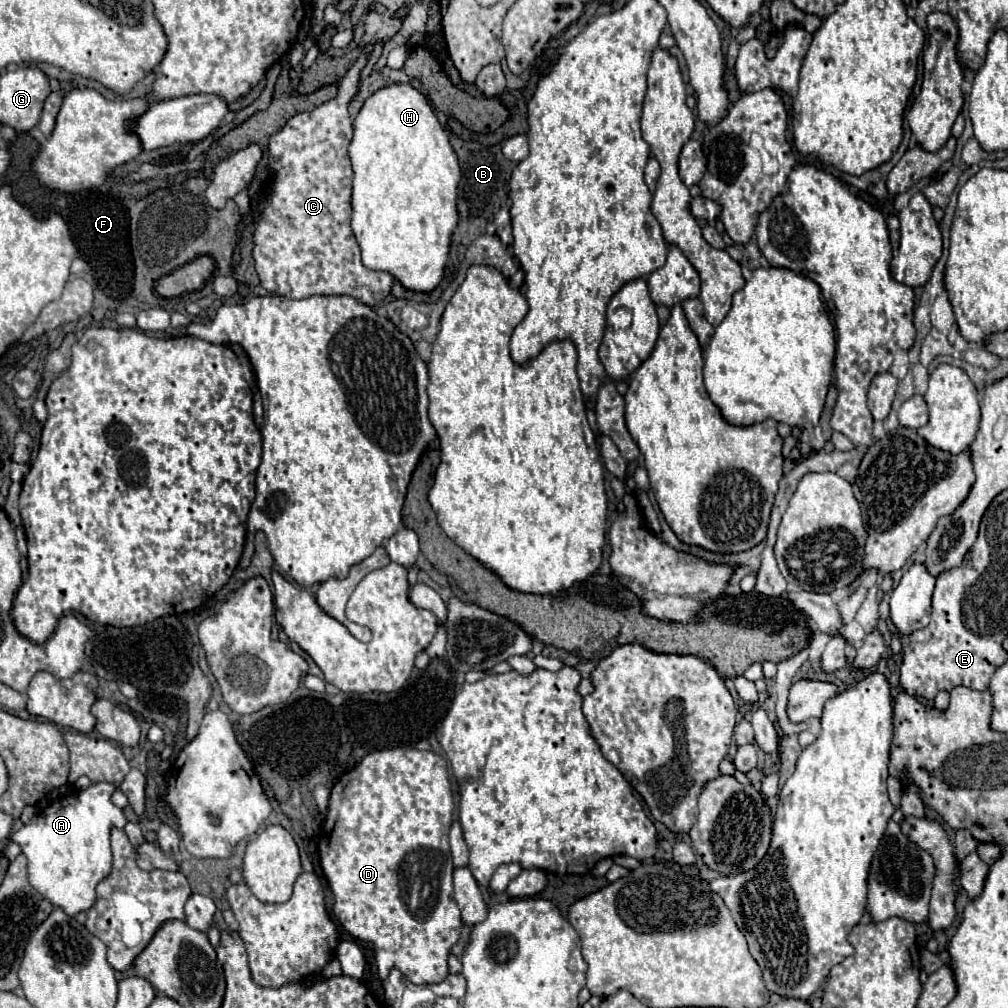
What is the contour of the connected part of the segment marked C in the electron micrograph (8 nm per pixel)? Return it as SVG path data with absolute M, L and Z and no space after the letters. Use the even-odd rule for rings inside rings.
M365 44L357 62L337 84L337 96L313 112L297 114L269 138L271 182L263 192L267 204L255 228L255 270L261 286L285 298L313 294L347 294L375 308L393 286L389 272L377 272L361 262L361 250L351 230L351 162L347 148L353 136L349 104L359 90L359 76L373 44Z

